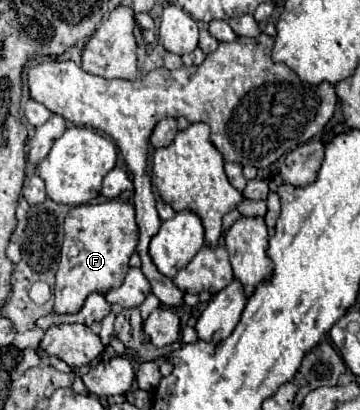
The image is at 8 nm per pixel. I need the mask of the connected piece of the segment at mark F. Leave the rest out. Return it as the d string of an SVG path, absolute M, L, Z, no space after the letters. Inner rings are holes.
M110 199L96 205L72 207L64 221L64 243L60 249L60 265L54 287L54 313L78 313L90 293L106 295L112 287L120 287L128 273L128 259L138 245L138 225L134 221L134 205Z

